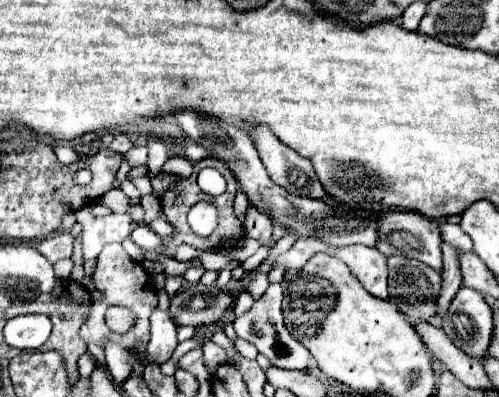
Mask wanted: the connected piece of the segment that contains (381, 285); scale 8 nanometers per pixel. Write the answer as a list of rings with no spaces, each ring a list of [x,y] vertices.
[[[352,245],[334,249],[334,255],[352,269],[352,275],[366,287],[370,295],[378,299],[388,299],[386,257],[378,249]]]

